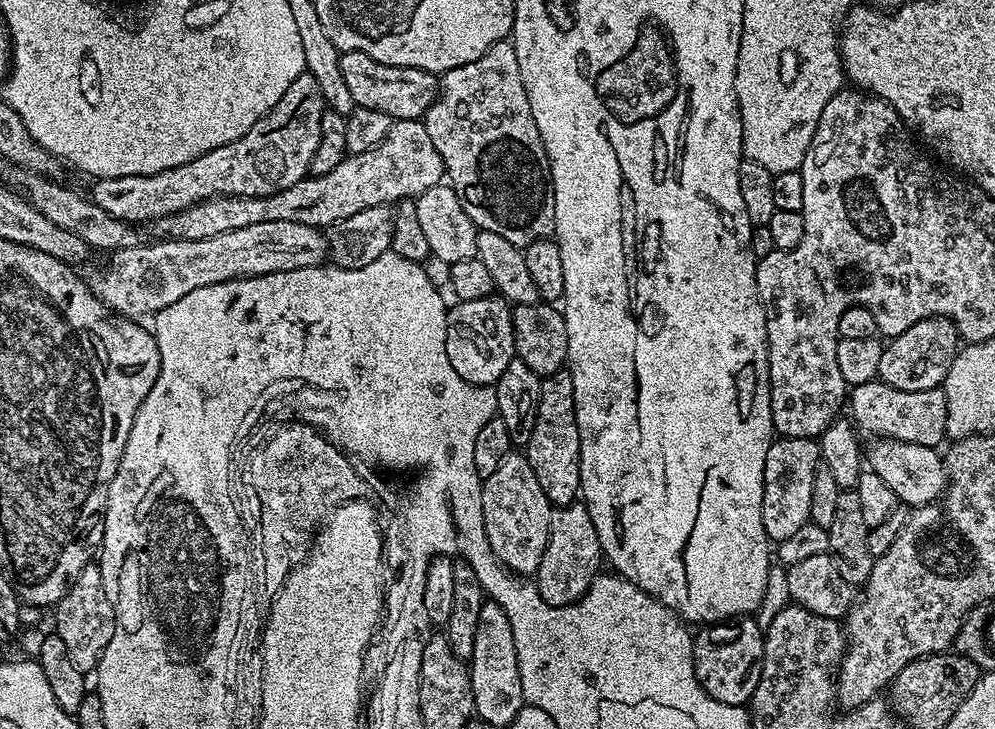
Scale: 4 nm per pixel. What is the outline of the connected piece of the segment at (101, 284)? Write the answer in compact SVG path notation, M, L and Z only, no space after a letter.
M258 222L255 226L242 226L242 230L230 230L222 234L214 234L210 238L202 238L201 240L162 240L157 239L156 244L137 243L135 248L117 248L111 253L112 256L108 260L108 265L101 272L96 272L90 279L90 287L92 293L103 302L104 307L111 310L115 315L122 316L130 320L139 321L140 316L155 317L157 312L161 312L163 308L169 308L171 304L176 304L178 298L186 298L186 294L190 294L190 290L198 290L202 286L214 286L218 282L226 282L227 280L239 280L249 276L265 276L266 274L274 274L275 272L297 272L303 268L321 267L329 259L328 254L328 238L321 229L314 226L306 226L302 222Z

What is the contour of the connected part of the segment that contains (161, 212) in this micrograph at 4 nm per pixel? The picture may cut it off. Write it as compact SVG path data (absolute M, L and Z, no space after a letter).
M305 70L290 82L286 94L242 138L218 146L182 166L145 176L96 178L91 181L90 199L106 214L133 226L178 214L215 196L269 196L294 186L309 175L308 167L318 150L320 123L326 110L318 82Z

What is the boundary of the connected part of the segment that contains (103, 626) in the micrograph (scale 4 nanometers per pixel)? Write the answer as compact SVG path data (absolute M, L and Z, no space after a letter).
M93 562L84 567L68 593L54 605L55 612L54 635L62 638L66 651L70 653L70 662L74 662L80 672L95 673L96 663L102 658L106 646L110 646L110 638L114 638L116 629L114 606L110 606L110 598L106 598L99 563Z

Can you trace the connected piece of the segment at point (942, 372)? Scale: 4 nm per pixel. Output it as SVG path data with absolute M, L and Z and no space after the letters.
M931 316L922 322L914 322L910 330L891 337L884 344L882 362L878 362L878 379L894 390L930 390L944 383L952 360L958 351L956 325L946 316Z

